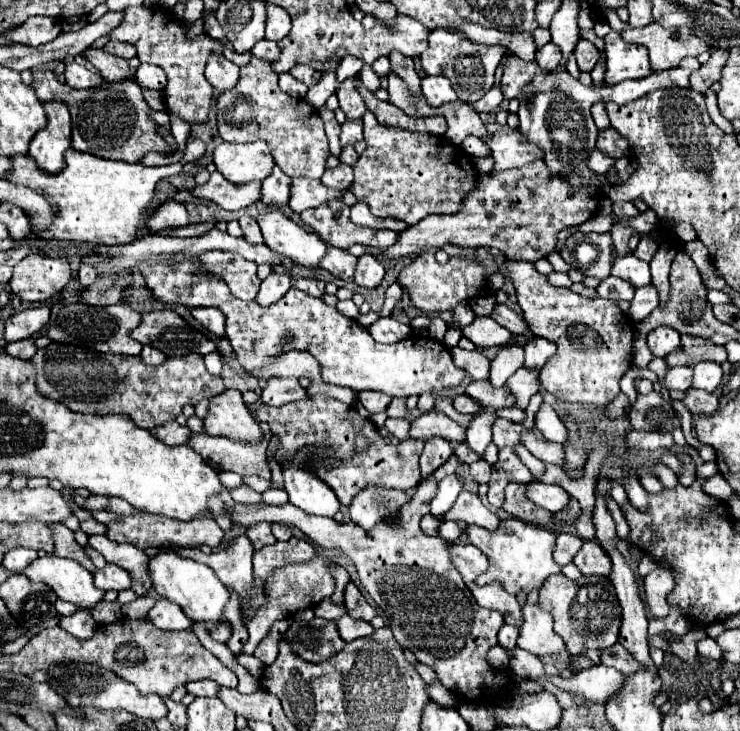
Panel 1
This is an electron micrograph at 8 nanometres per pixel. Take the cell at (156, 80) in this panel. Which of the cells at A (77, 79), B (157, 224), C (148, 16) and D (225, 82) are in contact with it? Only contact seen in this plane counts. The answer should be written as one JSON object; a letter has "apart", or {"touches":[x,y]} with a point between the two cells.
{"A":"apart","B":"apart","C":{"touches":[161,69]},"D":"apart"}

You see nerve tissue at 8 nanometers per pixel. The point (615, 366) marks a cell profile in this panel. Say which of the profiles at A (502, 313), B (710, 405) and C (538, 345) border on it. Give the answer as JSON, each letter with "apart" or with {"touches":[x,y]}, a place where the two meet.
{"A":{"touches":[527,324]},"B":"apart","C":{"touches":[552,355]}}

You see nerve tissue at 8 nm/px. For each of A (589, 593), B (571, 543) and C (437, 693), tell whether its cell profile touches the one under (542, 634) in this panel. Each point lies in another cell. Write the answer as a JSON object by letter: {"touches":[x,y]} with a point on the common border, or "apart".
{"A":{"touches":[552,625]},"B":"apart","C":"apart"}

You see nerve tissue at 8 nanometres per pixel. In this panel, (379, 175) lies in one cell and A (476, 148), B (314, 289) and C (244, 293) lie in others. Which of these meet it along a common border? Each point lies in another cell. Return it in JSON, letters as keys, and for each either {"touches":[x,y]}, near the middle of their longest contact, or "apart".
{"A":{"touches":[463,151]},"B":"apart","C":"apart"}

